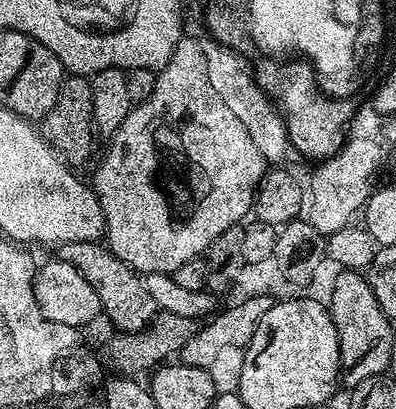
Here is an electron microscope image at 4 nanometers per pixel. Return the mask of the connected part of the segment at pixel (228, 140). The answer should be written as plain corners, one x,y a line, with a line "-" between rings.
189,33
179,40
167,66
158,70
155,86
149,95
149,99
138,102
124,122
121,123
119,129
110,135
107,141
107,150
104,151
103,158
100,159
99,166
95,169
93,192
101,203
105,244
113,255
117,255
117,259
124,261
130,269
134,269
140,275
149,273
169,273
173,275
177,271
177,267
181,267
181,263
206,254
209,243
213,243
213,239
217,239
217,235
221,235
221,231
227,231
229,227
240,224
252,212
255,191
259,182
263,179
265,172
265,164
263,165
264,150
255,145
249,131
242,125
240,119
237,119
232,111
229,111
220,95
212,87
208,74
205,73
205,69
207,69
205,53
219,53
213,47
213,42
214,40
205,33
201,33
201,35

